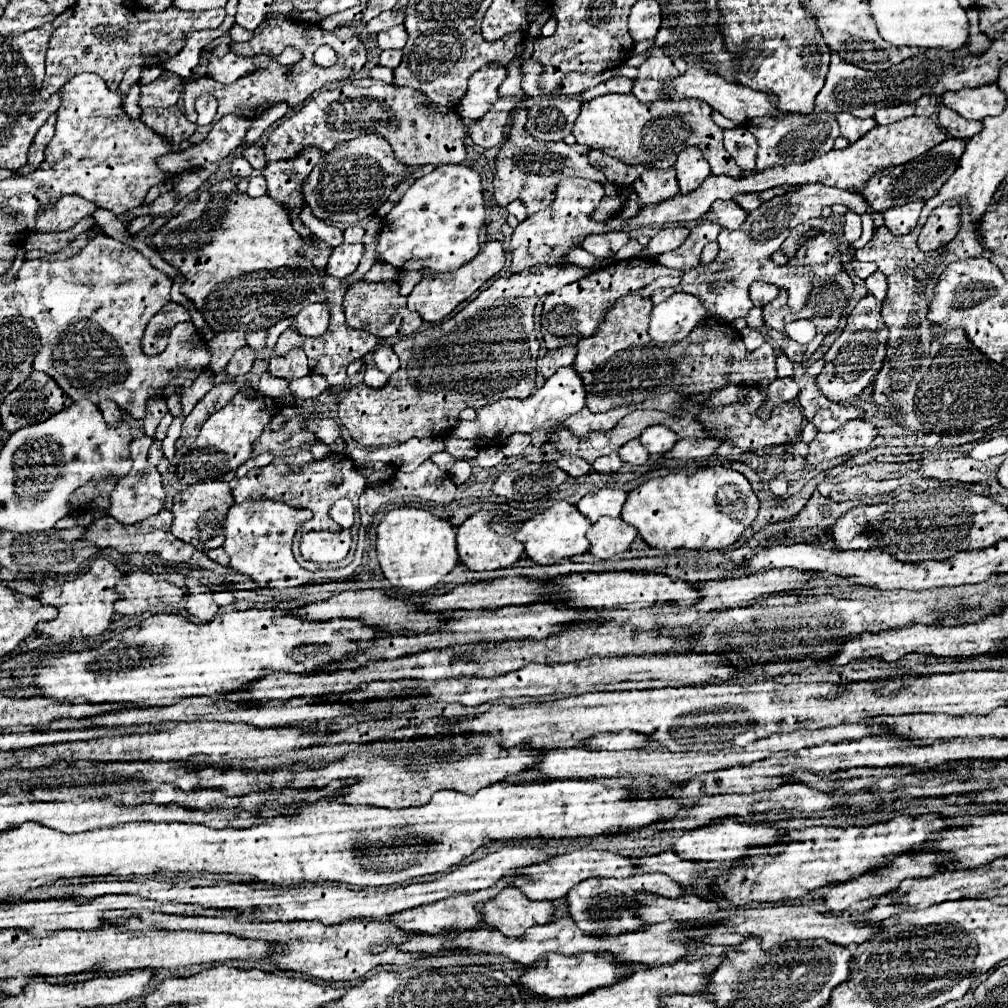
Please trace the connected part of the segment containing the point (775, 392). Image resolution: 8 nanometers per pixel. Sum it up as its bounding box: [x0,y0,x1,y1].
[759,378,799,418]

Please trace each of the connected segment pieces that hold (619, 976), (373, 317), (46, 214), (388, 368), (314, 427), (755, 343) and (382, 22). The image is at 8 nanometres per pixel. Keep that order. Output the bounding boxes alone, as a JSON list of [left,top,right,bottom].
[[519,952,631,998],[343,282,421,338],[37,196,95,232],[373,344,399,376],[305,418,341,446],[741,326,765,350],[365,10,405,34]]

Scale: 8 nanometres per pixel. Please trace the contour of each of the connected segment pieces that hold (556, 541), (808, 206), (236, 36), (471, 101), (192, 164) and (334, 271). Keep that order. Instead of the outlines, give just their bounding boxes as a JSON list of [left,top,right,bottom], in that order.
[[517,500,591,564],[651,184,869,322],[229,20,269,42],[457,64,507,120],[159,114,251,174],[327,242,365,278]]

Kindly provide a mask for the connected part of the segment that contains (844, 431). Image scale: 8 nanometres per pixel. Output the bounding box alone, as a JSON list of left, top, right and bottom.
[807,420,875,464]

